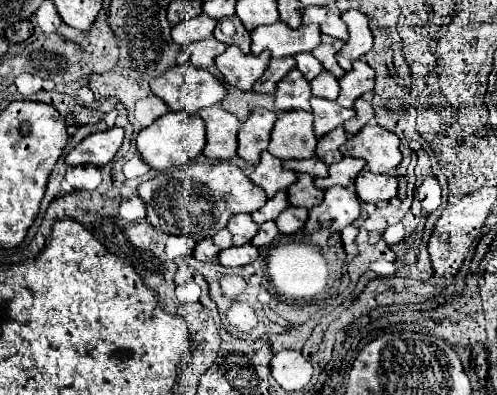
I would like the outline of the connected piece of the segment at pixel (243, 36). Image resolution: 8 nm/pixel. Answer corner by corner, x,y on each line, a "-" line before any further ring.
235,18
233,22
235,22
235,26
237,26
237,34
235,34
235,36
225,36
219,26
215,28
213,36
215,36
217,40
225,42
225,44
235,44
235,46
241,48
241,52
247,52
247,54
249,54
249,52
251,52
251,36
249,36
249,32
245,30
245,26
241,24
239,18

